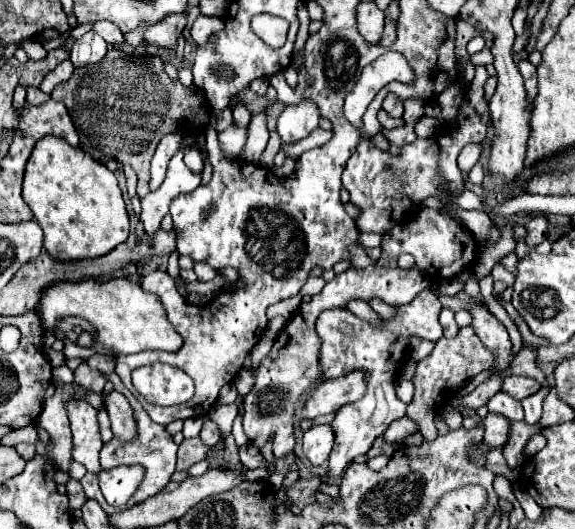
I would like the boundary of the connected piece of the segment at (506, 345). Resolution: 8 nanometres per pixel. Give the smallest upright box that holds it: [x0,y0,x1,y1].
[467,303,513,371]

